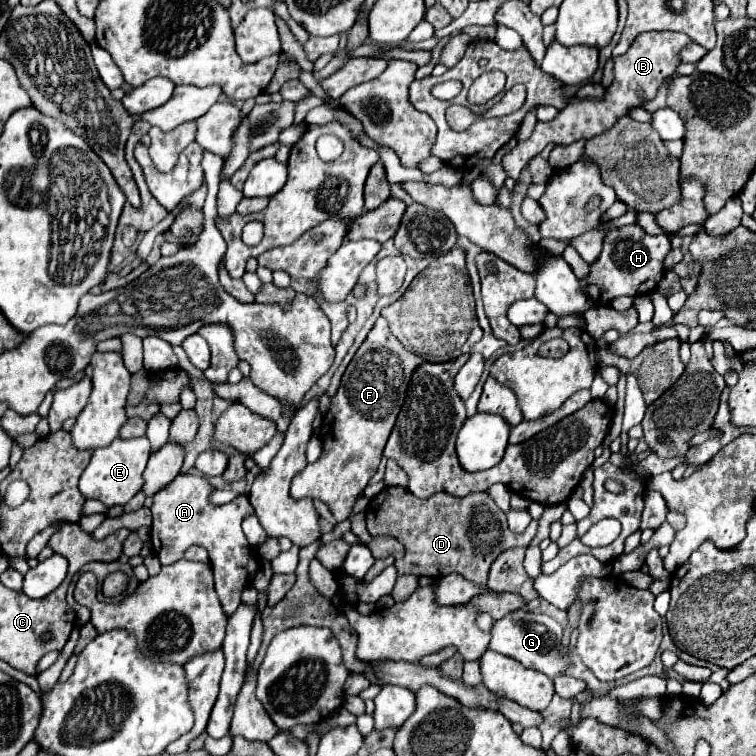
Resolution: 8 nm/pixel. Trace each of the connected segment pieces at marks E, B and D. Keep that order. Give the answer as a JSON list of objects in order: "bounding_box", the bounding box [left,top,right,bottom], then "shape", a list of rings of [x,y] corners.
[{"bounding_box":[80,436,150,508],"shape":[[[146,436],[142,438],[132,438],[132,440],[122,440],[116,438],[114,442],[110,442],[108,446],[96,448],[92,454],[90,464],[86,466],[86,470],[82,472],[80,478],[80,492],[86,498],[94,498],[104,502],[108,508],[110,506],[124,506],[126,502],[132,500],[134,494],[138,494],[144,486],[144,478],[142,472],[146,468],[146,462],[150,458],[150,442]]]},{"bounding_box":[504,32,692,180],"shape":[[[646,32],[646,34],[640,34],[632,42],[632,46],[628,48],[626,54],[614,58],[614,82],[606,88],[604,98],[602,100],[596,100],[596,98],[580,100],[580,98],[574,96],[567,106],[557,114],[557,127],[548,122],[538,122],[530,140],[518,144],[508,154],[508,160],[504,160],[504,164],[508,164],[508,176],[518,180],[520,170],[528,164],[528,160],[538,156],[548,144],[568,146],[568,144],[578,142],[578,140],[590,140],[590,138],[610,130],[622,116],[628,116],[630,108],[642,106],[644,102],[652,100],[656,96],[658,88],[668,84],[668,80],[676,76],[676,68],[680,64],[678,54],[690,42],[692,40],[688,40],[688,36],[684,36],[680,32],[678,34],[676,32]]]},{"bounding_box":[366,488,538,588],"shape":[[[384,488],[378,496],[374,496],[366,510],[366,522],[372,538],[394,536],[400,544],[404,544],[406,554],[394,562],[398,576],[412,574],[442,578],[450,574],[448,570],[454,570],[482,588],[486,588],[486,576],[492,560],[508,548],[526,548],[538,528],[538,520],[532,520],[526,536],[510,532],[504,512],[486,492],[468,494],[466,498],[434,494],[420,500],[414,494],[404,492],[404,488]]]}]

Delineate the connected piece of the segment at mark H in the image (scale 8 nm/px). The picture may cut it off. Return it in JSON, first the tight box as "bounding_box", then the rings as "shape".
{"bounding_box":[580,226,670,304],"shape":[[[636,226],[610,230],[608,236],[604,238],[602,254],[598,256],[596,262],[590,264],[590,274],[584,280],[580,280],[580,286],[596,304],[608,304],[612,302],[612,298],[618,296],[650,294],[656,288],[656,276],[660,282],[664,274],[664,258],[668,252],[670,252],[668,234],[650,236]]]}

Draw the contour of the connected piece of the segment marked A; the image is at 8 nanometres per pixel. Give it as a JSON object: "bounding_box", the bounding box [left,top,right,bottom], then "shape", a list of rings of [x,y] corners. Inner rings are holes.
{"bounding_box":[150,474,260,616],"shape":[[[178,474],[166,488],[154,494],[154,504],[152,504],[154,522],[152,522],[150,538],[154,544],[152,546],[154,554],[158,556],[162,566],[178,562],[184,556],[184,552],[194,544],[204,546],[210,554],[210,562],[216,572],[216,592],[220,596],[222,608],[226,616],[232,616],[240,606],[242,590],[254,582],[260,570],[258,552],[254,552],[254,548],[248,544],[240,528],[242,518],[248,512],[252,512],[252,506],[244,494],[232,500],[230,504],[222,504],[222,506],[212,504],[208,496],[210,496],[210,486],[207,479]]]}

